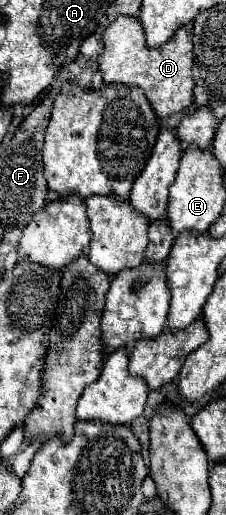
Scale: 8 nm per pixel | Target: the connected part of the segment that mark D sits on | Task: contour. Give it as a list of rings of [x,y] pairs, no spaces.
[[[119,16],[103,32],[103,54],[99,56],[99,70],[105,84],[121,82],[127,86],[141,88],[155,112],[157,118],[169,118],[173,114],[185,112],[193,106],[193,44],[191,44],[193,24],[181,26],[171,42],[151,50],[145,46],[145,34],[137,18]]]

